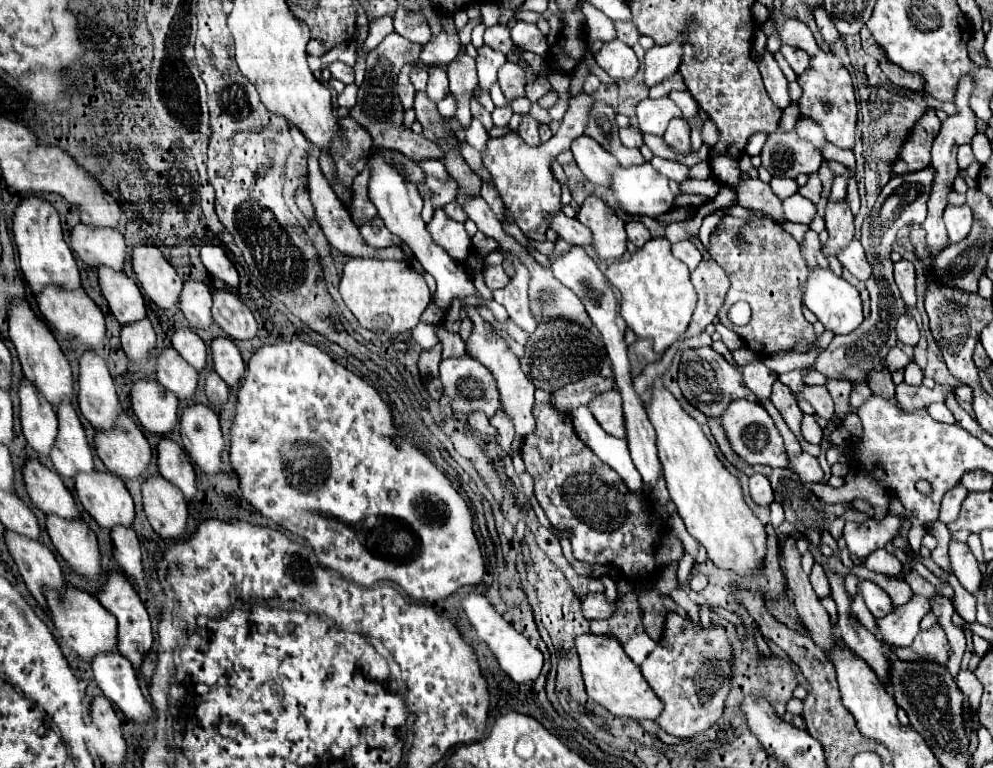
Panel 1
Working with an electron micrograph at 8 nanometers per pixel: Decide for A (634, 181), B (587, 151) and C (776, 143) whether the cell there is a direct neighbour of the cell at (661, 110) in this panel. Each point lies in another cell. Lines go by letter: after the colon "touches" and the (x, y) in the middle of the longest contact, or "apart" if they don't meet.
A: apart
B: apart
C: apart

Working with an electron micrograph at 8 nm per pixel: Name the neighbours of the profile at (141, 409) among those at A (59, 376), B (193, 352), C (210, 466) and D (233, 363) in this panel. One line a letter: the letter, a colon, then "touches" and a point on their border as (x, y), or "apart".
A: apart
B: apart
C: touches (179, 416)
D: apart

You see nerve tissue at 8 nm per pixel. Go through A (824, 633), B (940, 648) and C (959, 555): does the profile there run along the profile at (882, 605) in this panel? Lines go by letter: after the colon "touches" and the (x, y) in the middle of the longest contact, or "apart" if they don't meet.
A: apart
B: apart
C: apart

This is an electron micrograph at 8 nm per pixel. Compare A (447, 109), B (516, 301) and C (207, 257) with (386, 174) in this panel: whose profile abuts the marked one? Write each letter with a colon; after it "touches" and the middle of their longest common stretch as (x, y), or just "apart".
A: apart
B: touches (502, 306)
C: apart

